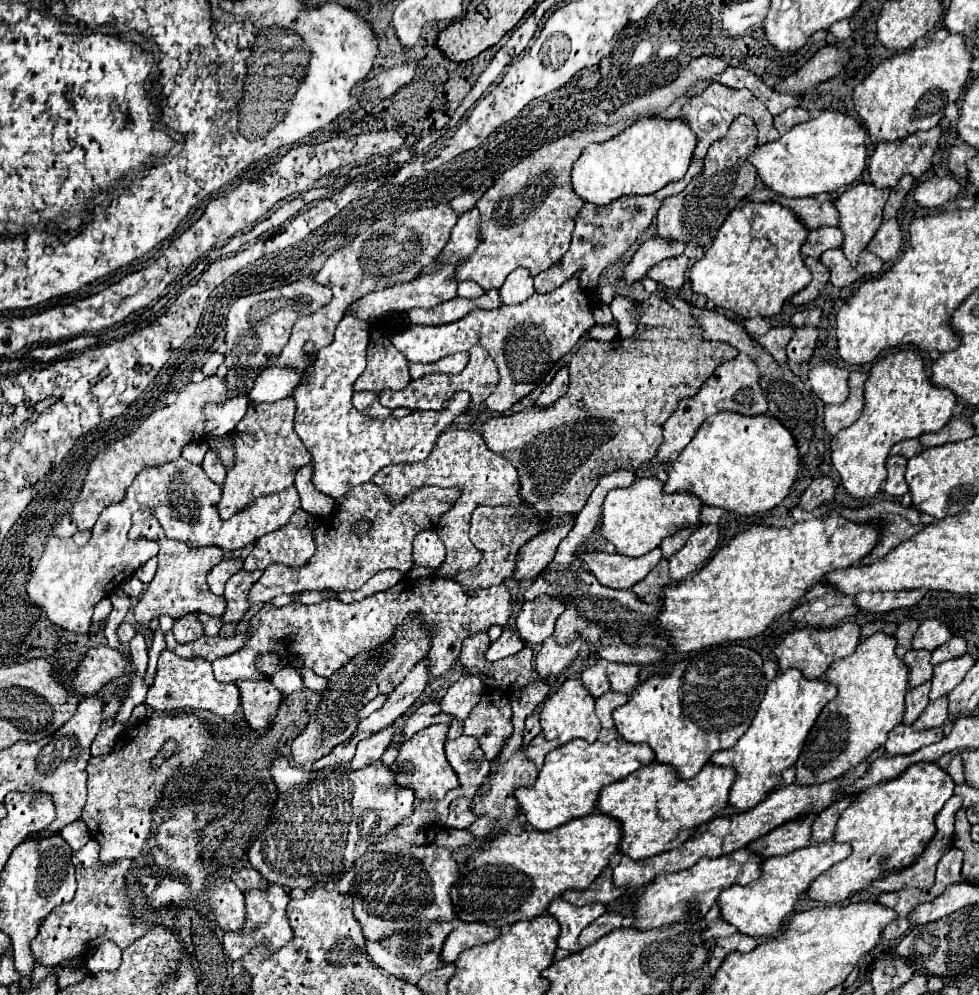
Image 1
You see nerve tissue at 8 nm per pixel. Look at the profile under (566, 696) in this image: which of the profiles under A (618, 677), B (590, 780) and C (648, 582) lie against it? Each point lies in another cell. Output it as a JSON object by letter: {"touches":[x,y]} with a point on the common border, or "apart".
{"A":"apart","B":{"touches":[582,739]},"C":"apart"}

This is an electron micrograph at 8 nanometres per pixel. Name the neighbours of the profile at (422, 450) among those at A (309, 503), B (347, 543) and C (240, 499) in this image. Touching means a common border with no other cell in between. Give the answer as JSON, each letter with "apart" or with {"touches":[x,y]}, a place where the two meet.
{"A":{"touches":[317,487]},"B":{"touches":[352,488]},"C":{"touches":[296,434]}}

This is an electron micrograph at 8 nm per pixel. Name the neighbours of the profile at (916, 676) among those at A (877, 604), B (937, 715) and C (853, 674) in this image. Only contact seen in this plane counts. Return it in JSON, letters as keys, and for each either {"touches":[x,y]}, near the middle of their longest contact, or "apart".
{"A":"apart","B":"apart","C":{"touches":[907,672]}}

